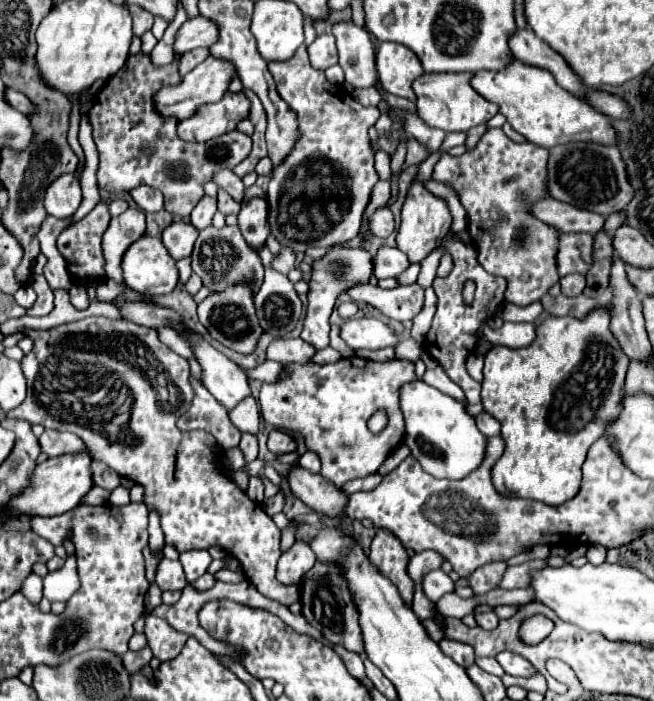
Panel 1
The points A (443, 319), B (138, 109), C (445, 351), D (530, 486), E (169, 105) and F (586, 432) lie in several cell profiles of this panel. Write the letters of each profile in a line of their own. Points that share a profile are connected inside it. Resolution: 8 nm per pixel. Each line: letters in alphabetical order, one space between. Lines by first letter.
A C
B
D F
E

